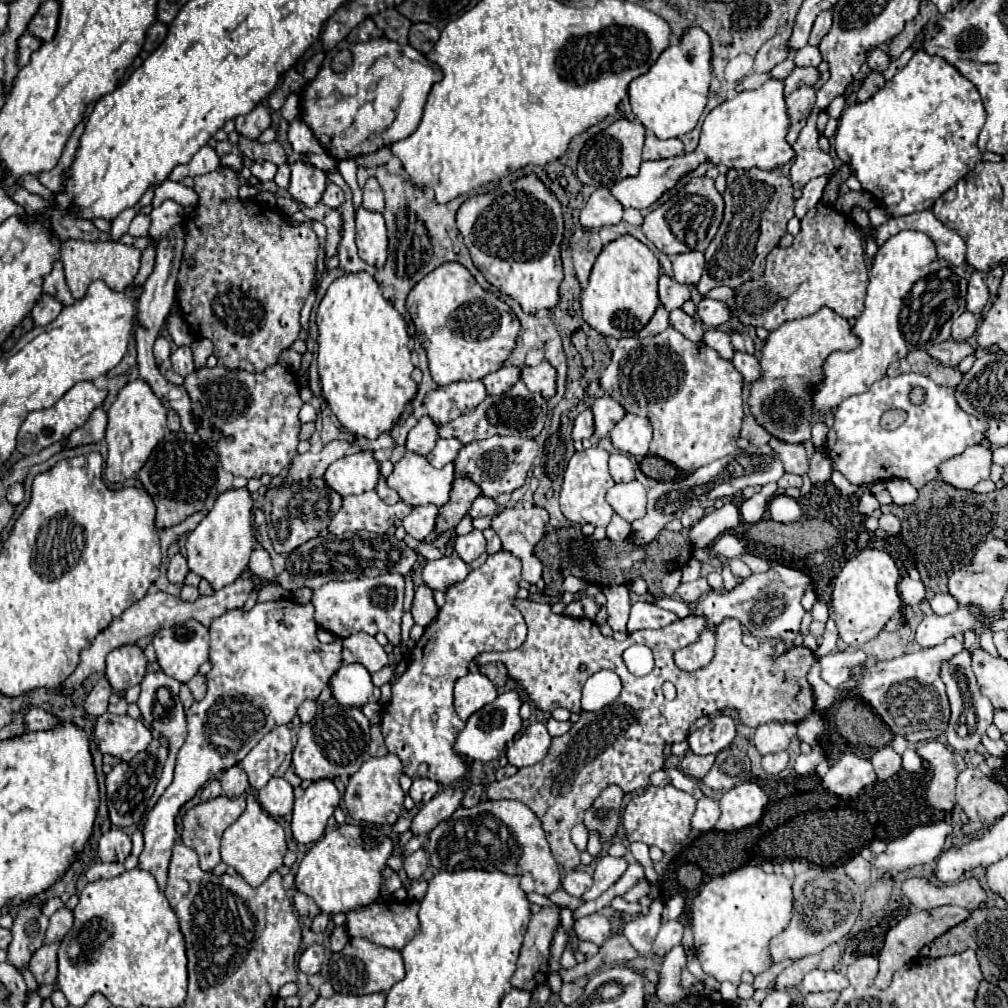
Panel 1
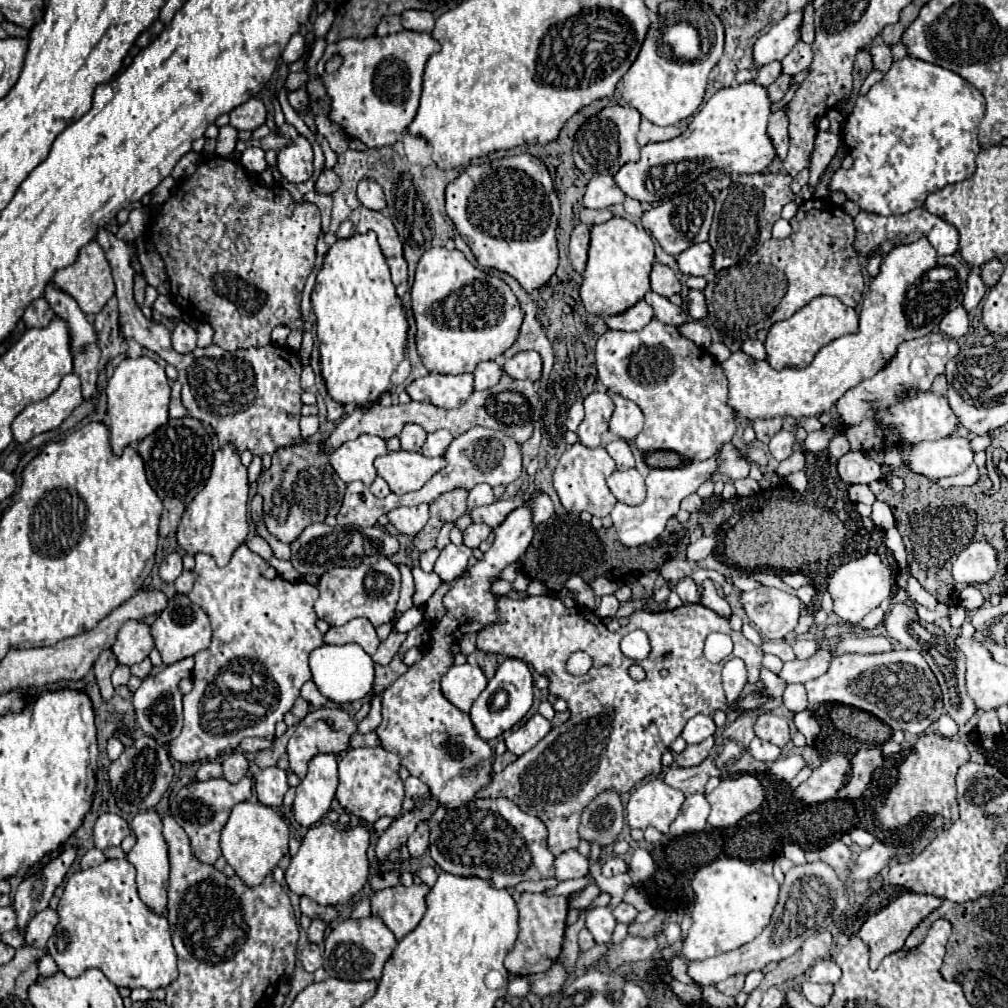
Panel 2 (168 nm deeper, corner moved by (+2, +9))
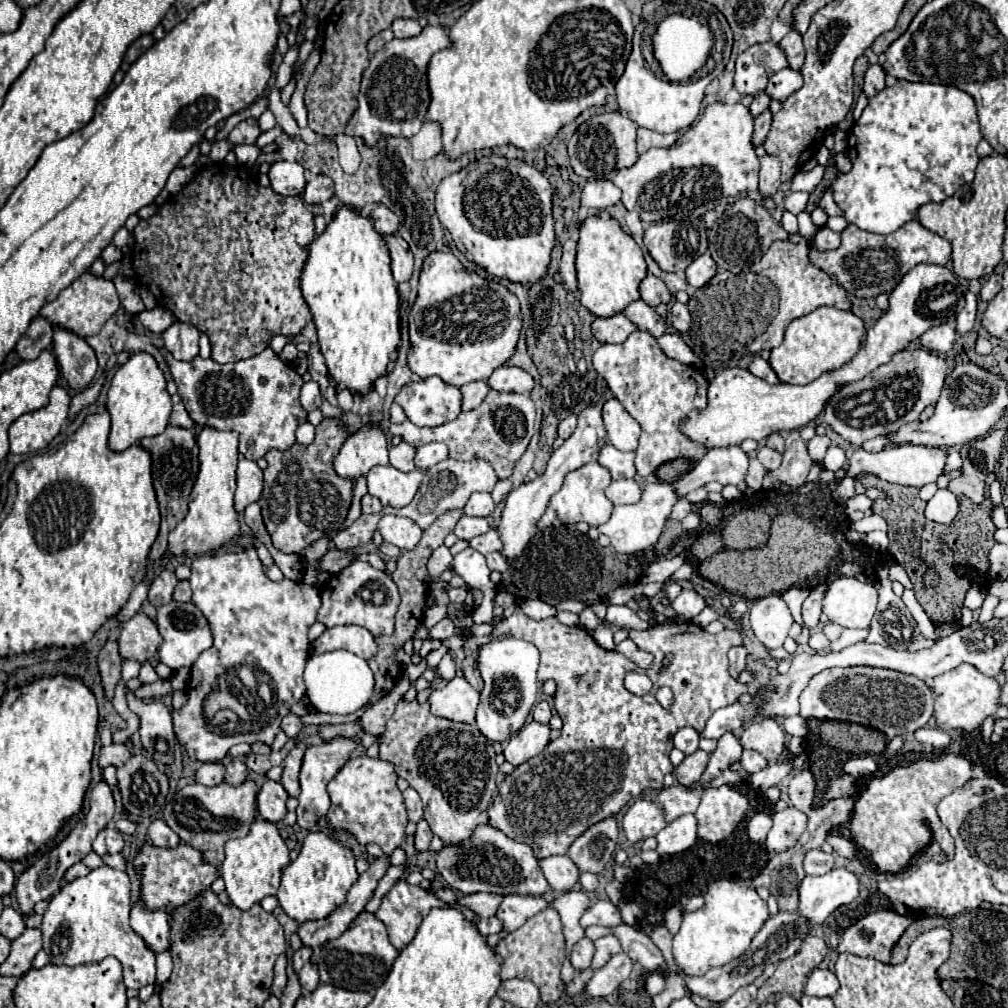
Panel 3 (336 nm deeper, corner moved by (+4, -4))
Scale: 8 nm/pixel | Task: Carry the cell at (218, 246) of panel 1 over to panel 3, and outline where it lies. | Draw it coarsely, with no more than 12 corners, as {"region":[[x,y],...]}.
{"region":[[201,170],[133,230],[139,284],[251,358],[311,312],[299,196]]}

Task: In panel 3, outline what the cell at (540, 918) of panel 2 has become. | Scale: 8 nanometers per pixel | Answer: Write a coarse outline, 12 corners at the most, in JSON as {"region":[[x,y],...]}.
{"region":[[545,908],[495,952],[501,978],[527,978],[545,1004],[564,993],[565,938]]}

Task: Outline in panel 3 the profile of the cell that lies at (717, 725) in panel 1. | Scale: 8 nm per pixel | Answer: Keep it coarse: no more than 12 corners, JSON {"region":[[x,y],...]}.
{"region":[[679,728],[671,740],[685,754],[699,748],[695,728]]}

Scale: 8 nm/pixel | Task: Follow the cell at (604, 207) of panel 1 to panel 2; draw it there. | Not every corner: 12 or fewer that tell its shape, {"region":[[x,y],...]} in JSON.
{"region":[[611,175],[587,183],[583,205],[589,209],[623,203],[625,195]]}

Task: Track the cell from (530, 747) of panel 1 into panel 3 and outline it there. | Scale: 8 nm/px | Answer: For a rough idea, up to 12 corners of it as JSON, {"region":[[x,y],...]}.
{"region":[[525,724],[503,750],[513,766],[549,744],[549,724]]}

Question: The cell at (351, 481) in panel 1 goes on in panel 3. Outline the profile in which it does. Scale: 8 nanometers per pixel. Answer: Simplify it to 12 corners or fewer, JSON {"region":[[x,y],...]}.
{"region":[[367,422],[343,442],[335,472],[359,478],[389,464],[387,438]]}

